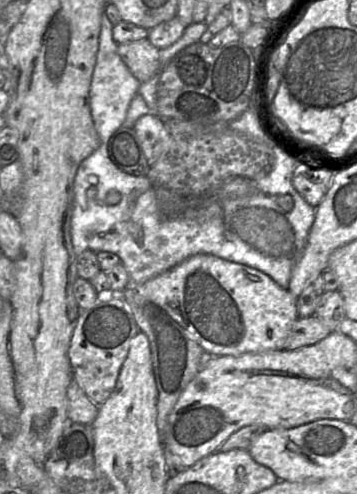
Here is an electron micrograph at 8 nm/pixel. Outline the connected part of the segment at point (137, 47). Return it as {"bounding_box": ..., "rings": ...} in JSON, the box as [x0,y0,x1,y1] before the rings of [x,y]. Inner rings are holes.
{"bounding_box":[118,38,159,83],"rings":[[[148,38],[118,44],[118,53],[140,83],[151,79],[159,70],[159,49]]]}

